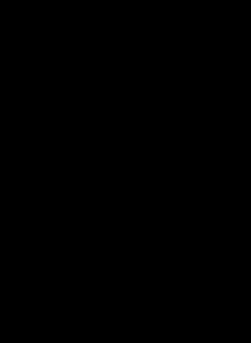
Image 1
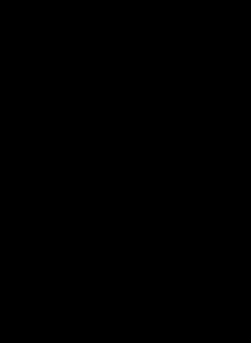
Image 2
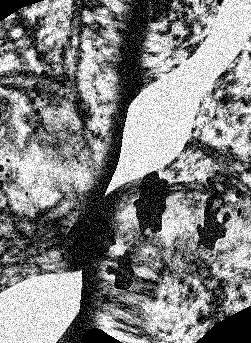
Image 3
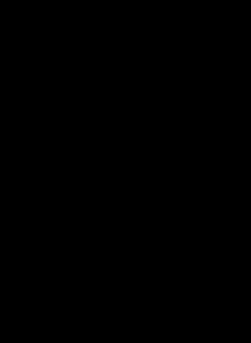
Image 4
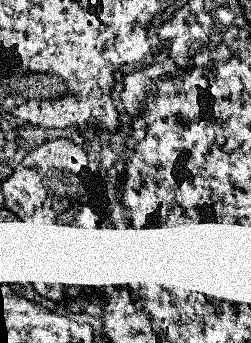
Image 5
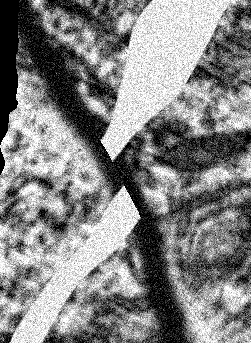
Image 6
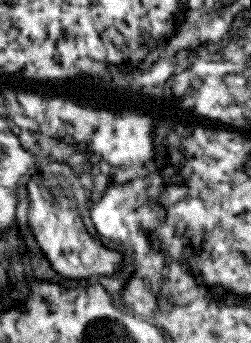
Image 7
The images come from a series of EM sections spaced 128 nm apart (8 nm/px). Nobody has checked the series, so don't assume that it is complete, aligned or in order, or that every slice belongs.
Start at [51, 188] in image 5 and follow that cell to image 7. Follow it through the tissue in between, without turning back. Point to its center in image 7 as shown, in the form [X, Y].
[55, 195]

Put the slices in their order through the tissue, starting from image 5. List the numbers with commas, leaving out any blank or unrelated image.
5, 6, 7, 3

